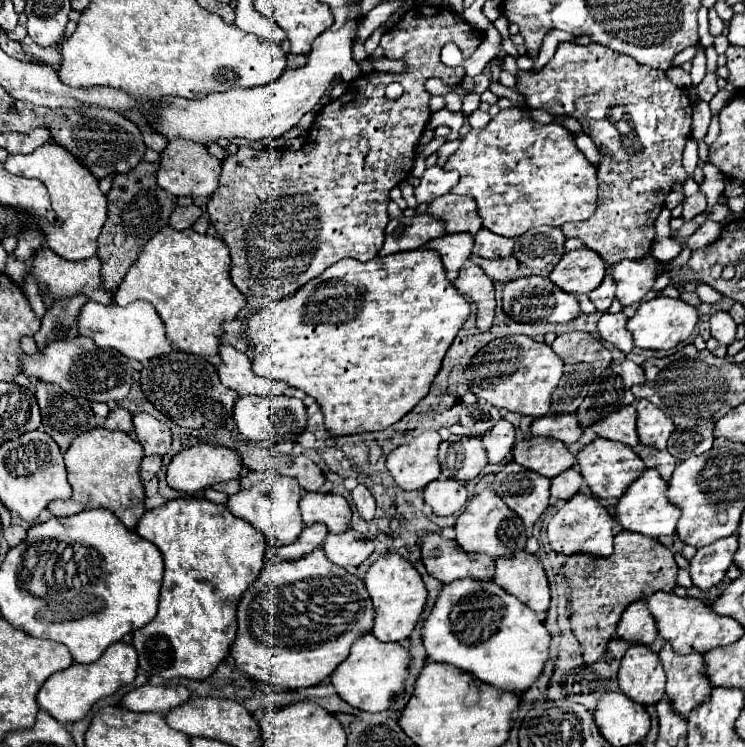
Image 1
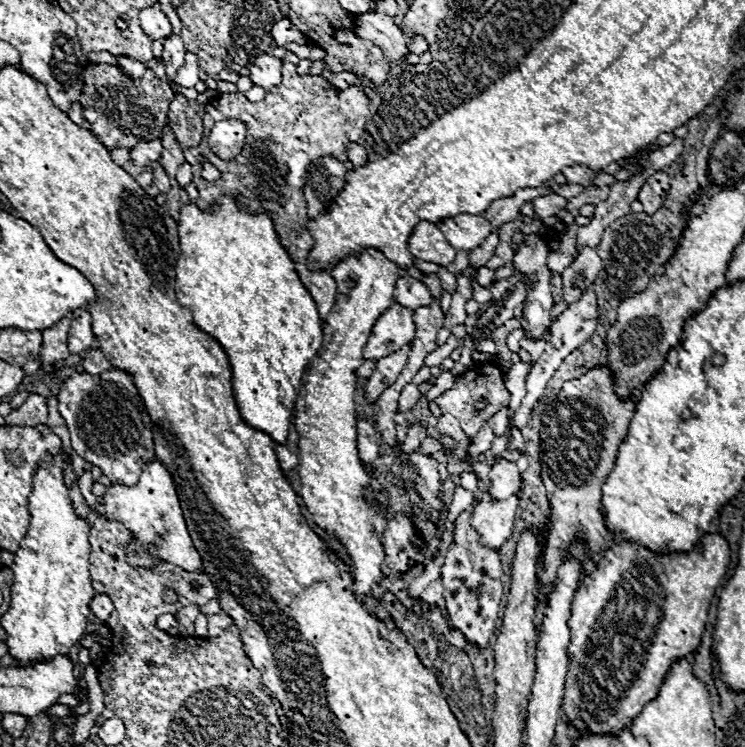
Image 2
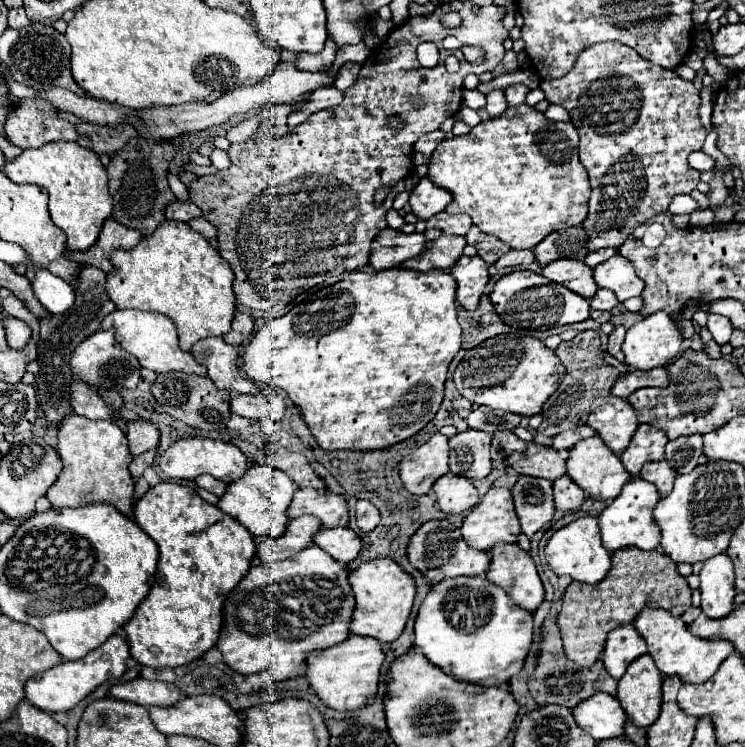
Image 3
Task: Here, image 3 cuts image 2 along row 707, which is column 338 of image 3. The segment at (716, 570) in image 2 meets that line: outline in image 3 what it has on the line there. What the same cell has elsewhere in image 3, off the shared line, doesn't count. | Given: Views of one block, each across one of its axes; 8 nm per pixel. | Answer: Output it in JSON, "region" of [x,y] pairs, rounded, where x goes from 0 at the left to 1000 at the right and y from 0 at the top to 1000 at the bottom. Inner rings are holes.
{"region":[[[413,731],[376,752],[344,752],[301,806],[301,841],[290,867],[298,873],[301,886],[319,902],[333,905],[362,897],[368,910],[392,910],[408,905],[413,876],[440,870],[470,851],[467,838],[475,825],[475,809],[467,763],[427,731]]]}

